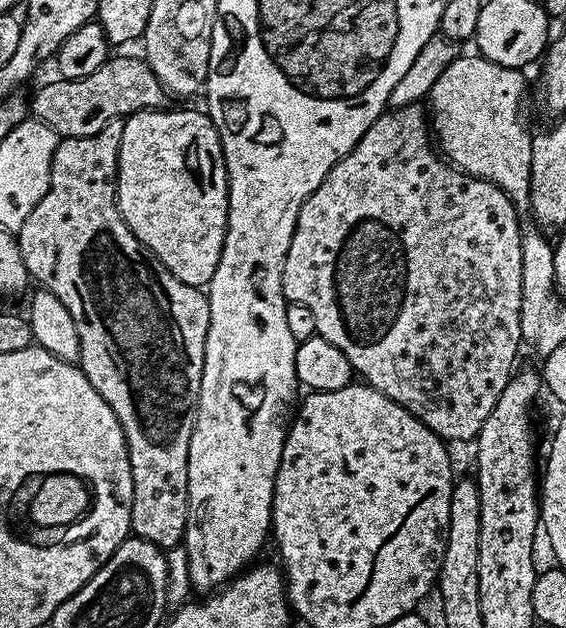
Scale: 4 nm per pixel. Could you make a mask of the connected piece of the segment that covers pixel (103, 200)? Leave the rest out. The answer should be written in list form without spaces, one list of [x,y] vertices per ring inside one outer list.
[[[113,119],[100,133],[80,137],[79,139],[63,138],[58,144],[56,153],[52,157],[50,166],[50,184],[48,193],[40,197],[36,209],[28,213],[28,221],[18,232],[18,248],[24,257],[27,276],[38,282],[39,288],[56,293],[72,313],[72,321],[76,321],[76,333],[80,337],[80,353],[78,363],[82,372],[88,377],[88,381],[104,397],[104,401],[116,413],[116,417],[122,426],[122,432],[126,438],[126,448],[130,458],[132,469],[132,517],[130,518],[130,530],[135,536],[152,545],[169,549],[177,547],[183,542],[186,534],[186,518],[188,517],[188,441],[194,436],[194,411],[198,407],[198,394],[200,393],[200,381],[204,369],[204,353],[206,352],[206,338],[208,337],[208,325],[210,324],[210,300],[199,288],[188,285],[172,274],[153,253],[145,247],[140,240],[128,229],[124,217],[118,208],[118,154],[120,153],[120,137],[122,136],[123,120]]]

